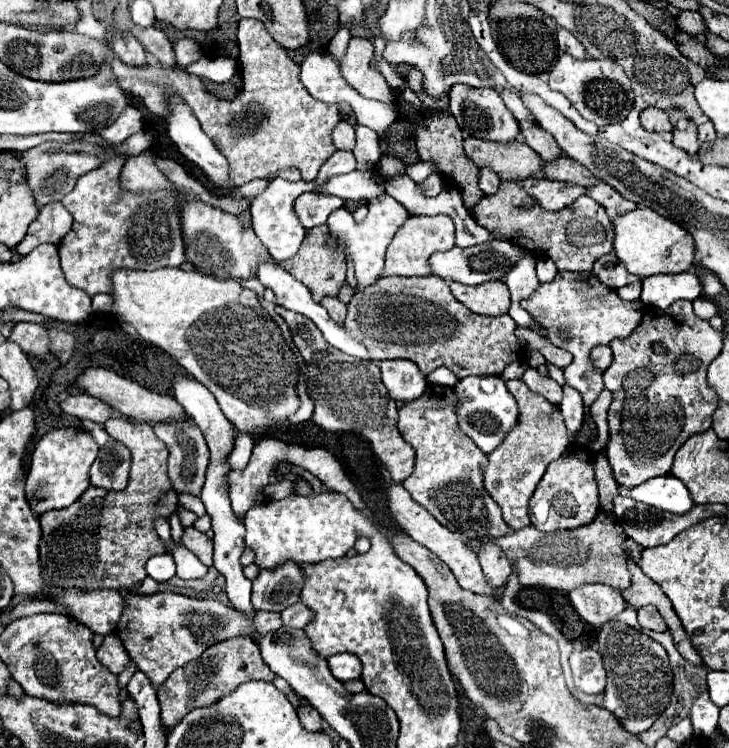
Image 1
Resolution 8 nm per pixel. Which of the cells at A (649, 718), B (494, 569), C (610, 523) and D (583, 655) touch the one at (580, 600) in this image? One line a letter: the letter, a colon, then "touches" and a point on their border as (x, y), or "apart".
A: touches (605, 623)
B: apart
C: touches (597, 583)
D: apart

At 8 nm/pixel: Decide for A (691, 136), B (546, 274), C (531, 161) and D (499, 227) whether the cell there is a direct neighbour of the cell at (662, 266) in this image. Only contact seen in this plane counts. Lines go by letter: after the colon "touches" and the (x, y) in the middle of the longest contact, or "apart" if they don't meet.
A: apart
B: apart
C: apart
D: touches (613, 234)

